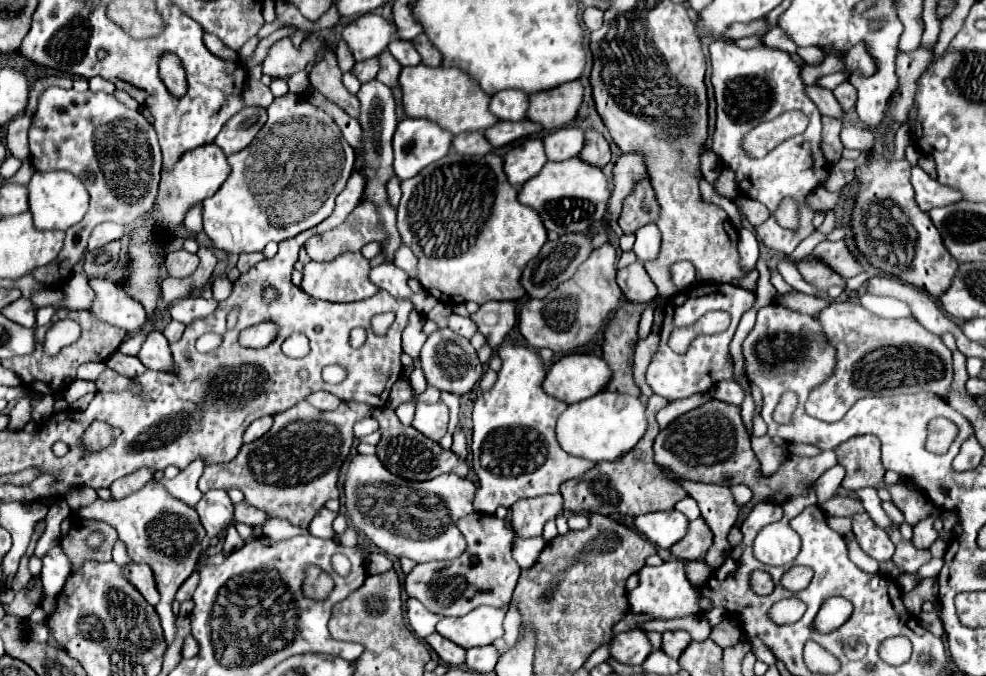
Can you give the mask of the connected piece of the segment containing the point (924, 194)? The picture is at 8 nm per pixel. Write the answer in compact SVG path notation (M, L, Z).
M913 166L913 170L911 170L911 184L915 188L915 200L917 200L919 208L925 212L929 212L935 206L949 206L953 202L963 200L959 190L939 184L927 172L923 172L919 166Z

